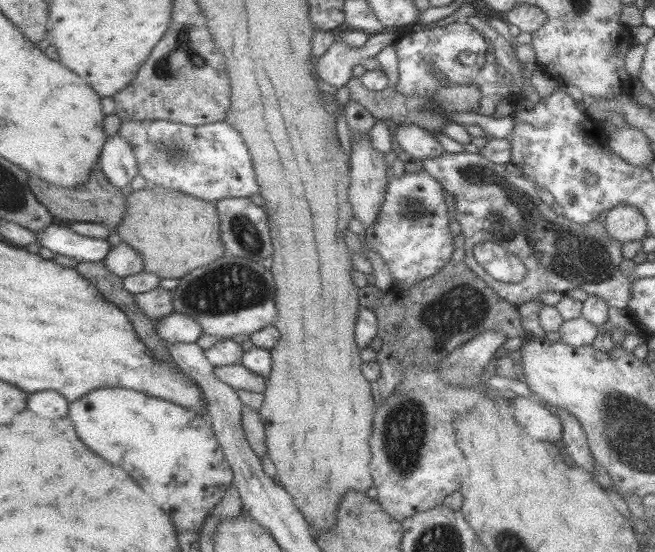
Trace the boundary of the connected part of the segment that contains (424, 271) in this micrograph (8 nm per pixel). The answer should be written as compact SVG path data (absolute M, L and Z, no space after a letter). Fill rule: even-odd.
M407 172L391 178L374 222L362 238L369 251L381 255L396 288L413 286L450 262L454 236L447 228L449 218L442 186L427 172Z

